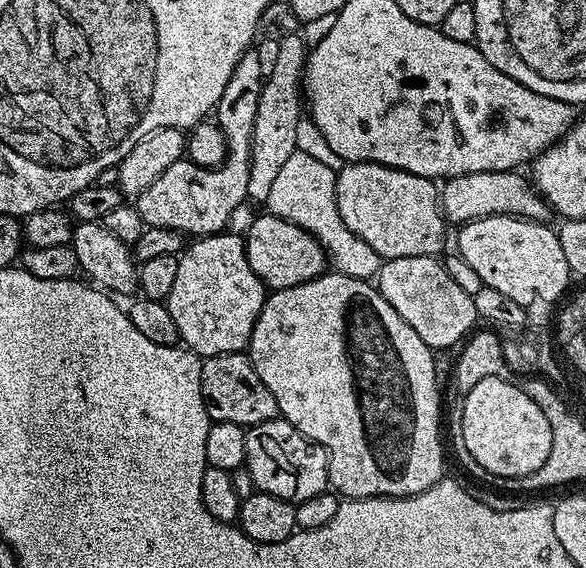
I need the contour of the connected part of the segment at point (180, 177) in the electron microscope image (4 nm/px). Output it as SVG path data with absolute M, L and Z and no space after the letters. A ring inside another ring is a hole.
M252 49L237 61L237 69L233 69L233 77L229 77L227 95L235 95L235 124L226 128L227 132L227 160L220 167L199 167L190 159L184 157L178 159L145 193L141 193L134 200L133 205L139 210L139 216L143 218L148 227L160 227L161 229L173 229L182 231L187 237L202 237L205 235L218 235L223 227L235 215L235 210L248 198L248 182L251 169L251 146L253 145L254 122L257 118L258 97L262 92L265 78L265 63L259 60L258 50Z

